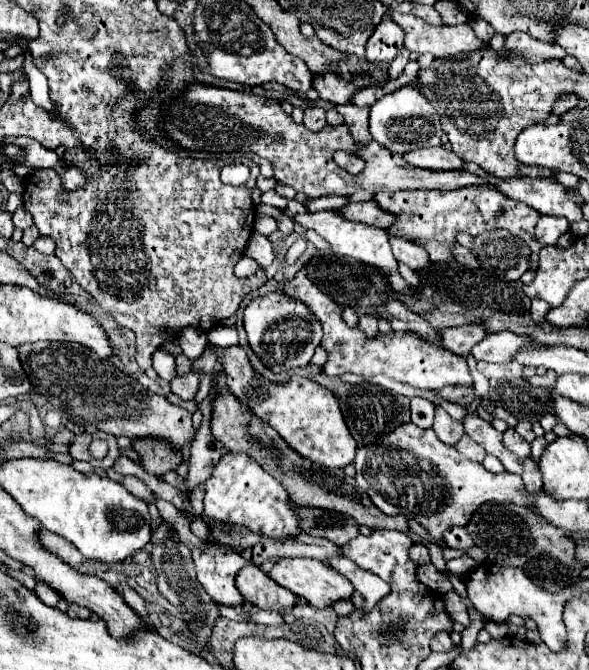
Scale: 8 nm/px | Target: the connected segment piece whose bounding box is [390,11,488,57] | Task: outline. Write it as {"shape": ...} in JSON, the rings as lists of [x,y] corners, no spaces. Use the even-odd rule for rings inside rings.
{"shape":[[[390,11],[390,19],[406,31],[406,47],[418,55],[432,53],[434,57],[450,57],[488,47],[476,37],[468,23],[454,27],[434,27],[422,21],[420,17],[402,15],[396,11]]]}

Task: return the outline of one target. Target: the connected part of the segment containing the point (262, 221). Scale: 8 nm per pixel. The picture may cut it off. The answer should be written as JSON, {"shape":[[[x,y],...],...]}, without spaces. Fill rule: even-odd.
{"shape":[[[258,215],[258,221],[256,221],[256,231],[262,233],[262,235],[270,235],[272,231],[277,230],[276,221],[272,221],[272,217],[264,217],[264,215]]]}

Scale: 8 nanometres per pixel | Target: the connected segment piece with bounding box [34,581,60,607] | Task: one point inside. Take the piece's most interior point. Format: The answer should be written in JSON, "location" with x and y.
{"location":[42,592]}

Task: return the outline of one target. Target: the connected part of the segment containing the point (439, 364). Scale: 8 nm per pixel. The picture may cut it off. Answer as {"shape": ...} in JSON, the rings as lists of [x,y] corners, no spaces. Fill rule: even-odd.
{"shape":[[[302,267],[302,271],[284,285],[282,293],[286,293],[288,297],[300,299],[304,301],[312,313],[322,321],[324,327],[324,337],[322,337],[322,347],[328,351],[328,360],[323,366],[323,371],[329,376],[341,376],[342,373],[354,373],[354,375],[362,375],[362,377],[372,377],[372,375],[388,375],[396,381],[408,383],[412,387],[420,387],[420,389],[442,389],[446,385],[474,385],[474,379],[470,375],[468,363],[464,357],[454,355],[442,347],[436,347],[420,337],[416,337],[414,333],[406,333],[406,331],[398,331],[392,337],[382,335],[382,339],[368,339],[358,327],[350,329],[344,321],[342,321],[342,311],[340,307],[326,297],[308,277],[306,277],[306,269]]]}

